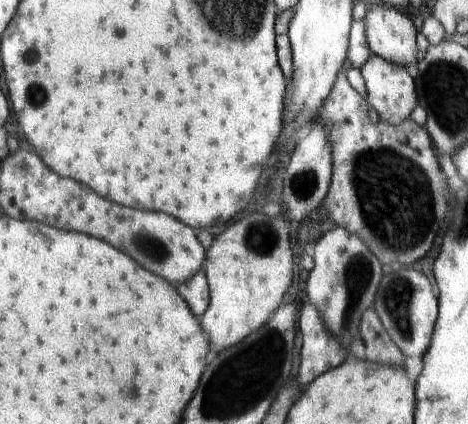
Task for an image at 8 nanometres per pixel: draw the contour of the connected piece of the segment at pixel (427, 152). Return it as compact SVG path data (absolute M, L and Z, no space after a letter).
M348 65L339 70L329 96L318 110L313 124L323 125L329 133L332 144L332 182L327 196L321 204L317 217L322 234L331 227L343 228L355 234L359 240L379 259L384 269L393 262L411 264L423 258L431 246L433 238L447 214L447 177L441 170L437 152L425 127L419 126L411 118L399 124L387 124L383 120L373 123L368 114L367 100L358 94L347 79Z

